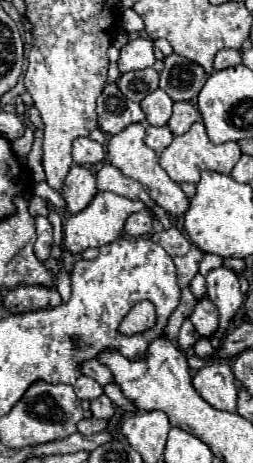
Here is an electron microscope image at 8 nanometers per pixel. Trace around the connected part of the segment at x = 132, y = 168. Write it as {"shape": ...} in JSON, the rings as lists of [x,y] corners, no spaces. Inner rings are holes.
{"shape":[[[130,124],[126,130],[122,130],[120,134],[114,134],[108,142],[108,152],[106,152],[110,164],[114,164],[122,174],[138,180],[144,190],[148,192],[148,196],[160,206],[164,208],[170,216],[184,216],[186,210],[190,208],[190,200],[186,198],[186,194],[182,192],[182,188],[172,182],[168,178],[168,174],[160,168],[158,164],[158,154],[154,150],[150,150],[146,144],[144,144],[144,126],[142,124]]]}

